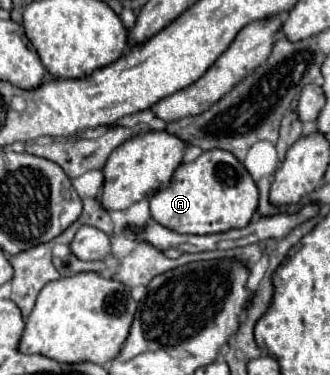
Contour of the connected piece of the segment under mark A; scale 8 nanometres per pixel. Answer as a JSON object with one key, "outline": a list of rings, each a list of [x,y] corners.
{"outline":[[[222,149],[202,153],[196,161],[180,165],[166,189],[150,199],[150,213],[156,223],[176,231],[210,235],[246,227],[258,207],[258,187],[244,165]]]}

